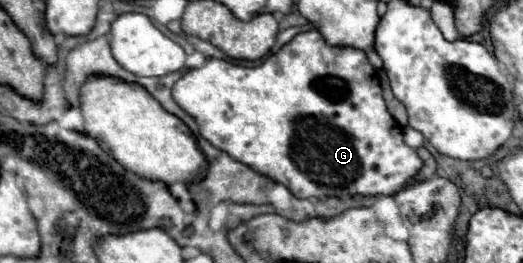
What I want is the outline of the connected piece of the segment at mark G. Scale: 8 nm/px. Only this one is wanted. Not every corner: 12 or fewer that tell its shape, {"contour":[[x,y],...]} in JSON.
{"contour":[[294,36],[172,96],[296,198],[392,196],[422,160],[366,52]]}

